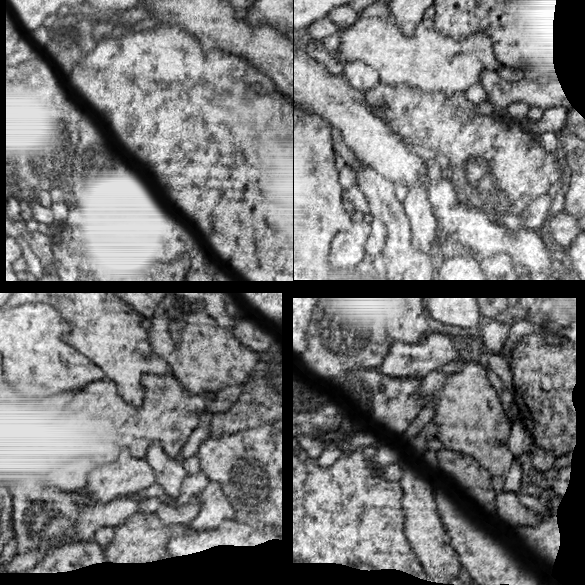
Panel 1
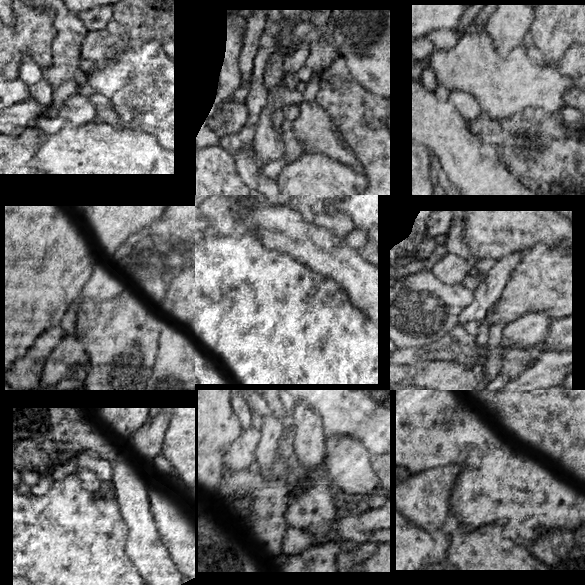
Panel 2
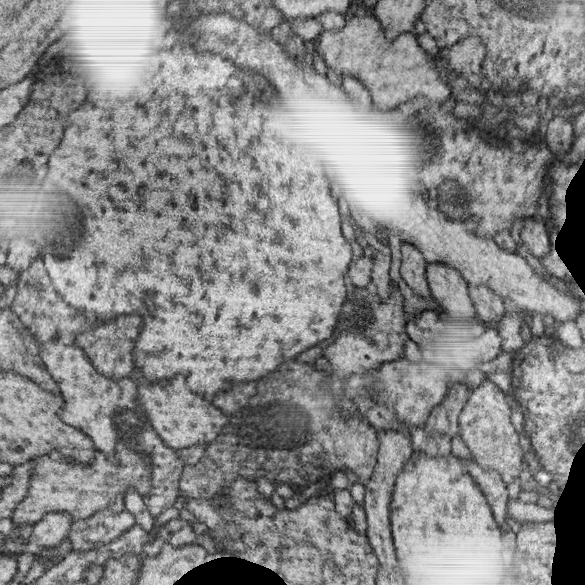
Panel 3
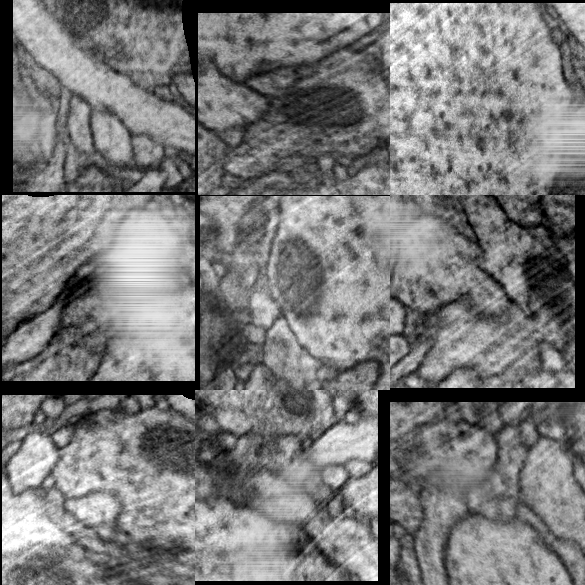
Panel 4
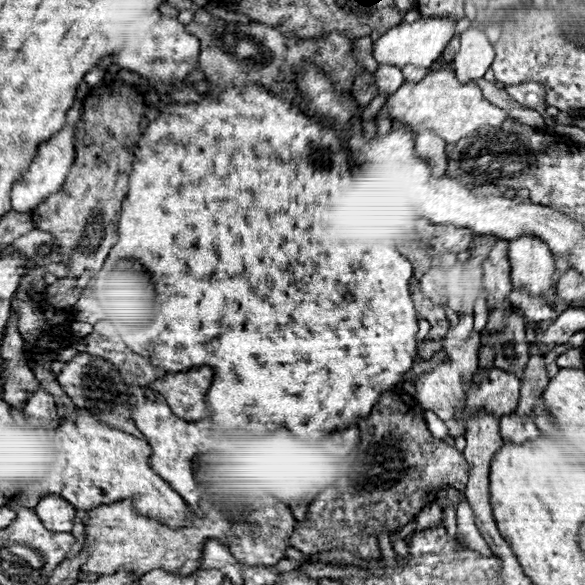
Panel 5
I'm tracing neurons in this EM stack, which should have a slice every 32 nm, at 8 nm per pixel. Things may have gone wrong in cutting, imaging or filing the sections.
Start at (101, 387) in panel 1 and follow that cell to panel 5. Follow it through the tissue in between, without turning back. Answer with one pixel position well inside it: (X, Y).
(116, 537)

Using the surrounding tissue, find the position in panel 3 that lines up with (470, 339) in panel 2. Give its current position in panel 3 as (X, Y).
(1, 535)

